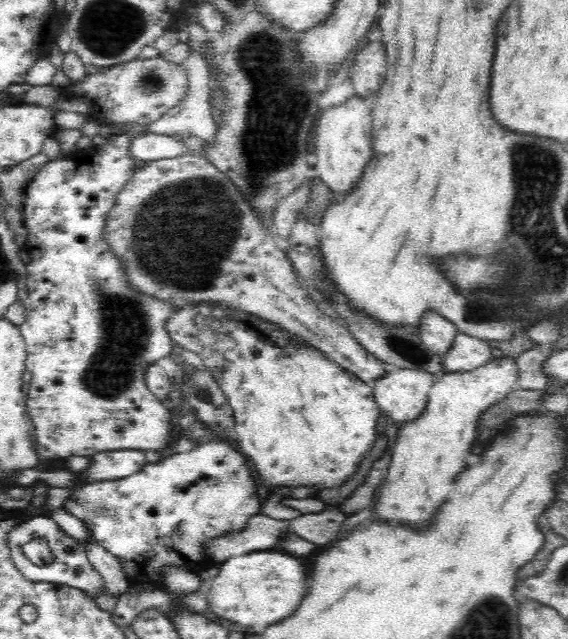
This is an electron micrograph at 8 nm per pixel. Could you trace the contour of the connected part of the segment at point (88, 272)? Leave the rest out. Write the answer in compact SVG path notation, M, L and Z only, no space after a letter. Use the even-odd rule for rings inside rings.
M115 125L116 131L112 137L105 139L106 144L102 149L91 148L90 150L75 151L62 159L62 161L48 161L46 165L41 166L40 171L36 173L36 177L28 183L26 187L26 199L22 209L24 216L24 225L28 229L28 247L34 248L34 251L42 252L42 257L36 259L32 257L30 263L26 266L26 299L23 301L25 307L25 321L19 325L19 330L24 336L26 342L27 356L25 361L25 369L32 373L29 381L30 388L26 392L27 410L36 430L36 452L44 459L52 459L54 461L63 461L70 455L80 455L80 457L91 457L95 453L104 453L108 451L118 450L143 450L145 451L164 451L168 449L172 443L172 414L165 408L165 403L158 400L147 388L145 380L146 369L156 364L162 358L171 355L174 349L175 341L170 338L168 330L164 323L174 315L176 308L172 302L164 302L158 298L148 296L142 292L138 292L136 288L132 288L128 284L128 276L126 276L126 266L122 266L122 262L116 258L111 251L110 244L104 240L104 225L106 225L106 217L112 209L112 205L116 203L118 193L132 180L132 173L137 165L134 164L134 158L131 155L130 147L135 138L147 135L147 126L145 125Z

